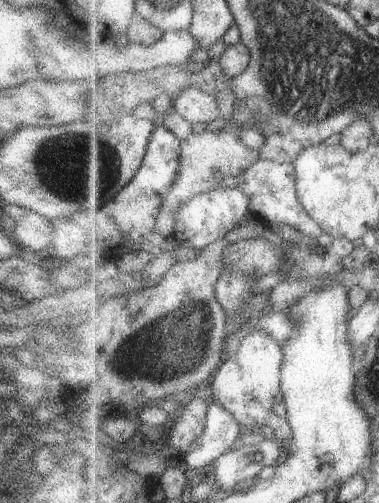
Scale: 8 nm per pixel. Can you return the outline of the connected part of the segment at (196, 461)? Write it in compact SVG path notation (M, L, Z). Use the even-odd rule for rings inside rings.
M212 404L202 438L181 459L192 472L206 471L223 454L240 444L244 428L224 406Z

